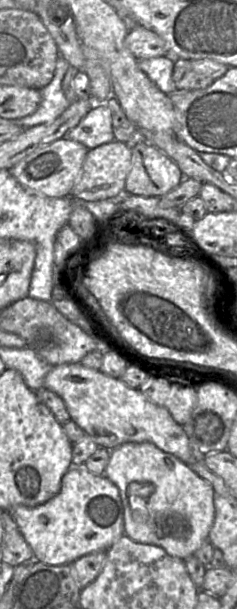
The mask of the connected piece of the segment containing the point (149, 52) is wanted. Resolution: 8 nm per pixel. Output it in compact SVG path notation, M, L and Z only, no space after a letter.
M141 25L128 31L125 44L137 60L167 55L165 41L157 33Z

